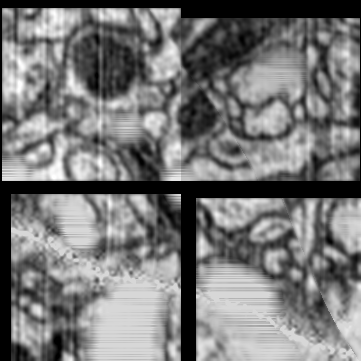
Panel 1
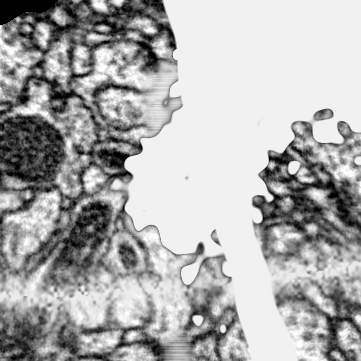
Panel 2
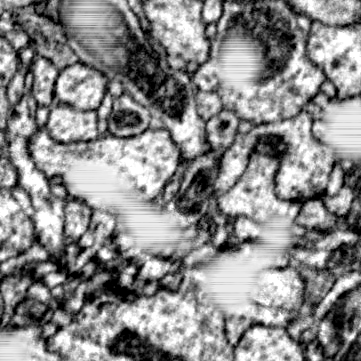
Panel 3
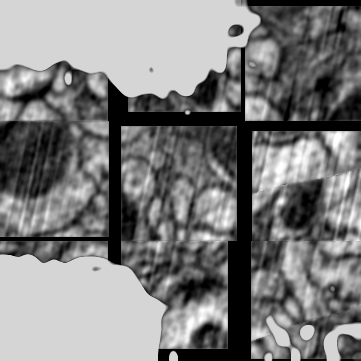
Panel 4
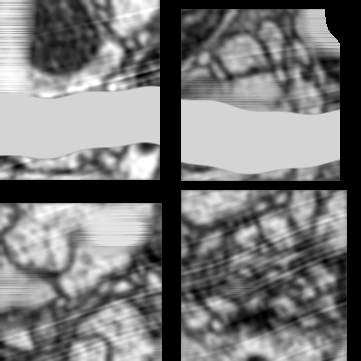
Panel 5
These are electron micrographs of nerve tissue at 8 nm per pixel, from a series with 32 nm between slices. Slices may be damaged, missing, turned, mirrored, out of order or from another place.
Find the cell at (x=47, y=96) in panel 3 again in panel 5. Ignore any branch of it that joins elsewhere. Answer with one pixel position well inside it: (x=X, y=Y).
(x=271, y=33)

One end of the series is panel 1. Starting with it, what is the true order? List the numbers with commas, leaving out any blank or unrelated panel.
1, 2, 3, 4, 5

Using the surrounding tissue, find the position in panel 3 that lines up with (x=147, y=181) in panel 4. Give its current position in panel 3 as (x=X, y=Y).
(x=8, y=60)

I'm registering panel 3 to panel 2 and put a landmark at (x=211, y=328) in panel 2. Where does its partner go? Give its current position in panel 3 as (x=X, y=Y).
(x=25, y=189)

